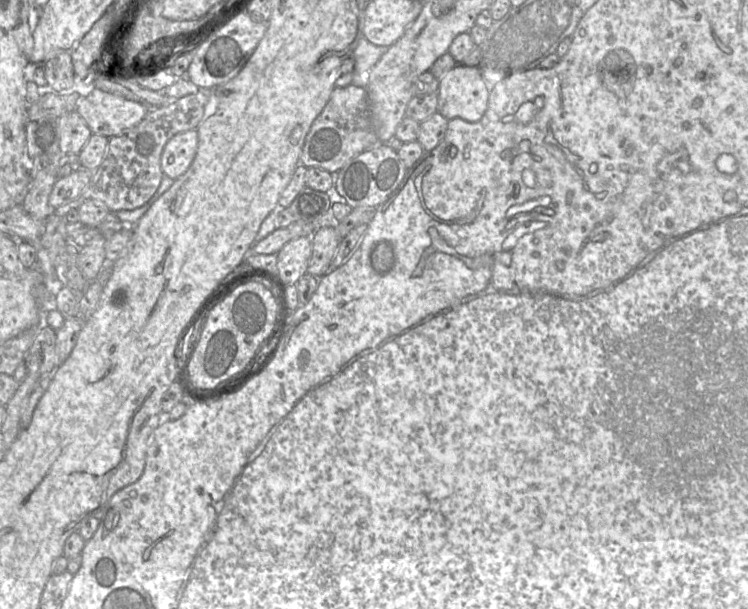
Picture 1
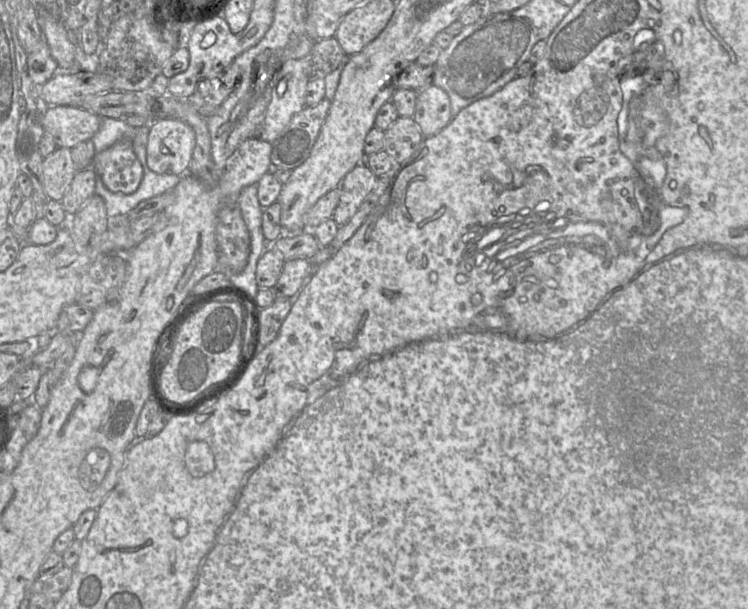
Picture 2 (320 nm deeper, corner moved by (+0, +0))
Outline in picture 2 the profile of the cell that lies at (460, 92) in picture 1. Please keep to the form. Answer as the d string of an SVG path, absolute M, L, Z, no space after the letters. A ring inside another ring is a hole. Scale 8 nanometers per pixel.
M433 84L418 91L413 119L424 138L440 132L452 120L448 94Z

